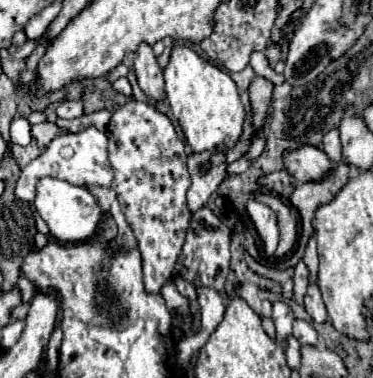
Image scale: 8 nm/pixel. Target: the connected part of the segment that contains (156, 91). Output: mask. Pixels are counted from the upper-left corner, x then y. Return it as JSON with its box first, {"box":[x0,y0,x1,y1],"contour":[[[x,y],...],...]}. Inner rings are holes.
{"box":[135,43,165,99],"contour":[[[141,43],[135,51],[135,75],[139,81],[139,87],[153,99],[165,99],[165,89],[163,89],[163,71],[157,65],[155,53],[147,43]]]}

